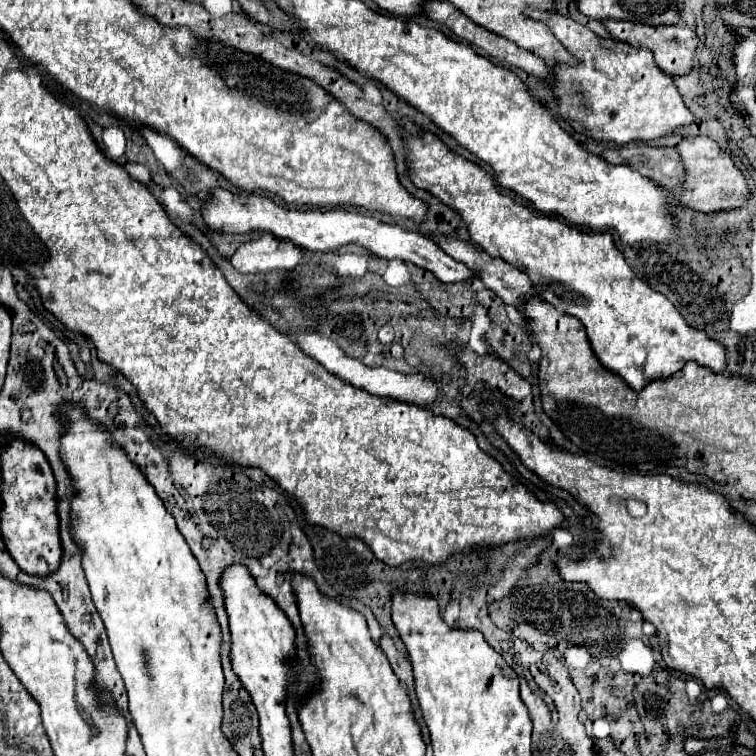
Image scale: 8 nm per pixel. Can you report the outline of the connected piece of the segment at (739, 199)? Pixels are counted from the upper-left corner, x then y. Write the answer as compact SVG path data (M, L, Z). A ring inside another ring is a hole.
M709 137L681 139L675 145L675 149L685 169L683 187L677 193L679 205L695 211L703 211L703 213L713 213L713 211L731 211L735 207L741 207L749 199L749 189L743 173L735 167L733 159L717 147L713 139Z

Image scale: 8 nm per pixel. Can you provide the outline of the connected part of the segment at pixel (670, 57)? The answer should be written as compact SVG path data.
M605 19L605 29L611 33L613 39L625 41L633 47L645 47L655 55L655 65L669 73L669 75L685 75L693 67L693 53L697 49L697 35L687 25L643 25L643 23L631 23L631 21L617 21L617 19Z

